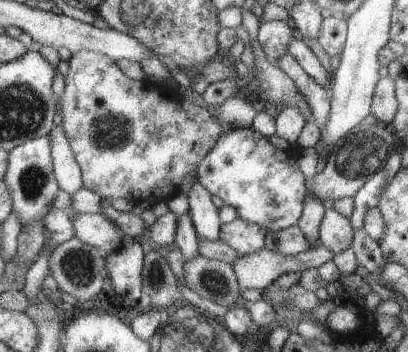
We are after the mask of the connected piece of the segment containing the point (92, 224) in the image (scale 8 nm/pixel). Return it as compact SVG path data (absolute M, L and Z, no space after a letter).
M77 213L71 221L73 237L98 248L105 256L121 248L126 236L101 213Z

